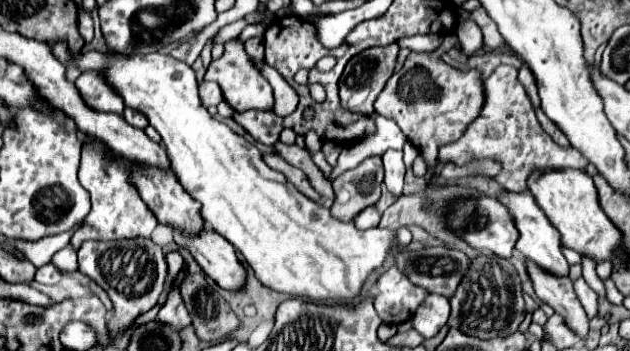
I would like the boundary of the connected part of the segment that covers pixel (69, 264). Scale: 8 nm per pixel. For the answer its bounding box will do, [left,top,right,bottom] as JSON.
[49,245,79,273]

